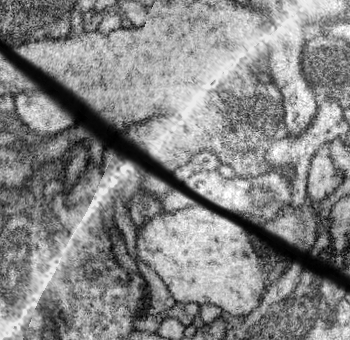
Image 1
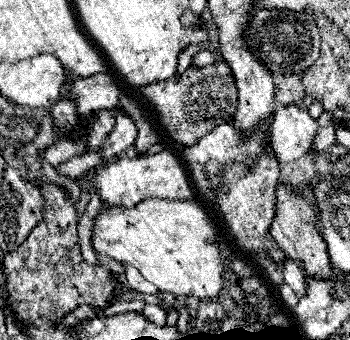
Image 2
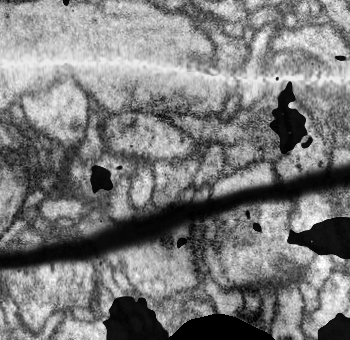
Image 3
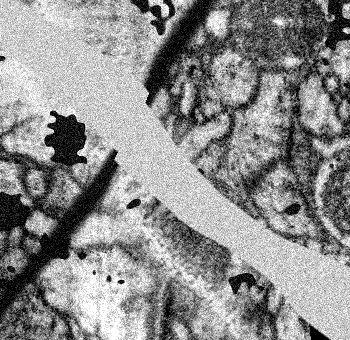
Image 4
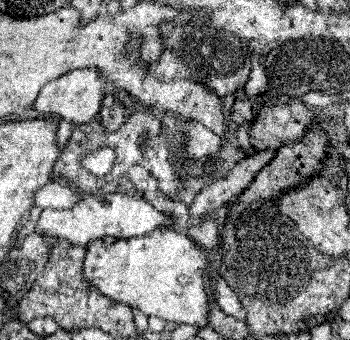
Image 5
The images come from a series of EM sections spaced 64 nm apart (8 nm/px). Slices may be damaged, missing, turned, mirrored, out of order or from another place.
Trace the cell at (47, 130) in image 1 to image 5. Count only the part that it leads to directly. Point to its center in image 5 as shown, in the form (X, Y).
(76, 97)

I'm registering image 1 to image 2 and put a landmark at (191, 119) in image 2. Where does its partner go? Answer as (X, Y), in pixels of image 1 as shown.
(241, 136)

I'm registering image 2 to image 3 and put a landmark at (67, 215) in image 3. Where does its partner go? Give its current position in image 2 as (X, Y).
(52, 165)

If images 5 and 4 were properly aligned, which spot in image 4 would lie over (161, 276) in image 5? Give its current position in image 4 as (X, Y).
(97, 296)

